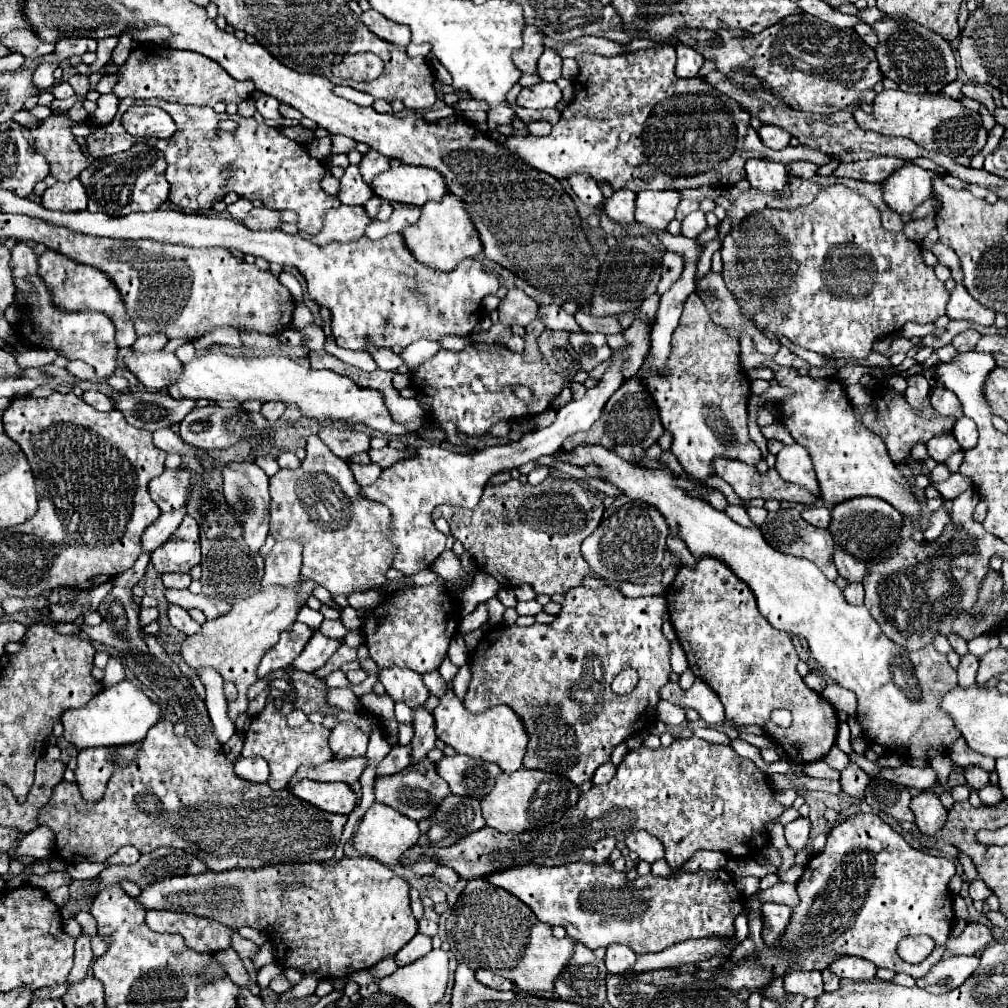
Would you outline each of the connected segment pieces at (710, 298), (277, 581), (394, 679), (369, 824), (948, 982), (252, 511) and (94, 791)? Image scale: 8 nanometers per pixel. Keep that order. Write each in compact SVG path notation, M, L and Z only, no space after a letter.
M715 271L707 273L697 283L697 293L705 299L705 305L709 309L709 315L711 315L713 323L723 325L733 337L739 337L739 333L745 331L747 335L751 335L751 339L757 345L757 351L761 351L761 353L775 355L779 351L781 343L765 337L753 325L753 321L743 313L743 309L739 309L739 305L737 305L739 301L727 289L721 273L715 273Z
M293 539L279 541L273 545L269 555L265 557L265 577L261 581L263 587L267 585L295 585L299 581L303 559L303 545L295 543Z
M383 669L379 673L379 681L383 683L387 695L393 701L403 701L407 703L411 709L421 707L427 697L429 691L421 681L421 675L409 669Z
M375 801L365 813L365 817L363 817L363 821L361 821L361 825L353 837L353 845L359 853L377 859L383 865L393 865L401 857L401 853L405 853L409 847L413 847L417 843L419 835L421 835L419 825L415 821L411 821L403 813Z
M947 955L937 965L933 965L931 971L923 979L917 981L917 985L935 995L949 993L951 989L955 989L963 981L967 981L977 967L979 967L977 957Z
M229 463L223 467L223 479L227 505L235 511L235 517L243 527L243 539L253 551L259 551L269 533L269 477L255 463Z
M139 745L81 749L77 755L75 781L83 793L83 799L97 801L105 793L107 781L113 771L129 765L137 753L137 747Z

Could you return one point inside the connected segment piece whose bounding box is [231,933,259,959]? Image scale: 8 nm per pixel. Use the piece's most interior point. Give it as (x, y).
(245, 948)

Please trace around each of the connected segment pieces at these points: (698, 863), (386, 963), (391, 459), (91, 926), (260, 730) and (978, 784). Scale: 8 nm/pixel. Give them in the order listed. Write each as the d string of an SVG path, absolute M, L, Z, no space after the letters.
M699 851L693 855L693 859L683 867L683 871L715 871L723 869L727 863L723 853L713 853L713 851Z
M389 957L389 959L379 961L379 963L377 963L375 967L371 967L369 971L371 971L371 975L375 977L375 981L379 981L379 979L383 979L383 977L387 977L387 975L395 973L395 969L397 969L397 965L395 965L393 957Z
M383 447L383 449L369 449L369 457L373 463L377 463L379 467L389 467L393 465L395 461L401 461L405 457L413 457L415 451L413 449L405 449L405 451L397 451L397 449L391 449L391 447Z
M81 911L81 913L77 913L75 915L75 921L83 927L83 933L87 933L87 935L95 935L97 933L97 925L95 925L95 919L89 915L89 913L85 913L85 911Z
M269 699L265 709L255 715L249 723L249 727L245 729L245 743L243 743L243 757L253 757L253 755L261 755L271 769L269 775L269 787L273 789L285 789L289 779L295 775L295 771L301 765L321 765L329 759L333 759L333 751L329 749L329 729L325 725L315 725L311 721L307 721L301 727L289 727L287 725L287 717L281 713L281 709L275 707L275 699Z
M979 767L965 769L965 779L967 779L969 787L971 789L977 789L977 791L983 789L985 785L989 785L989 773L983 771L983 769L979 769Z

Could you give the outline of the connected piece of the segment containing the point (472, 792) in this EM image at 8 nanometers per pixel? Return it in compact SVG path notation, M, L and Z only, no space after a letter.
M467 755L443 757L437 763L437 773L449 783L453 795L475 799L485 799L485 795L495 787L499 771L501 769L495 763Z

